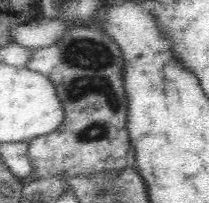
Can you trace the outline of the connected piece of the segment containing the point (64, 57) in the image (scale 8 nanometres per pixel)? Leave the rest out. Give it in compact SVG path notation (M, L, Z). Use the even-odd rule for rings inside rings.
M93 25L70 28L54 44L46 48L32 48L24 67L50 79L56 95L62 103L64 118L60 126L48 134L37 136L27 143L26 156L30 161L30 173L24 181L36 181L52 177L70 178L82 175L91 177L98 173L111 173L126 169L126 156L130 150L130 139L126 131L127 102L122 85L122 49Z

